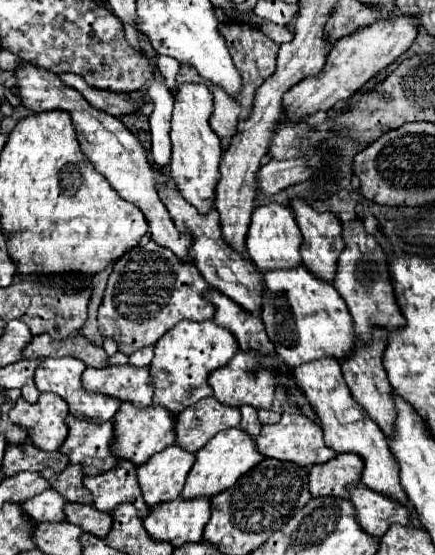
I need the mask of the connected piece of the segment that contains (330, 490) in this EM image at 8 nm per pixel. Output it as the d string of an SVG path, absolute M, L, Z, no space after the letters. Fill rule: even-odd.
M342 453L336 459L328 463L314 465L310 469L308 485L312 497L322 497L322 495L334 495L334 497L344 497L348 499L350 493L346 485L358 483L364 471L364 461L356 453Z

